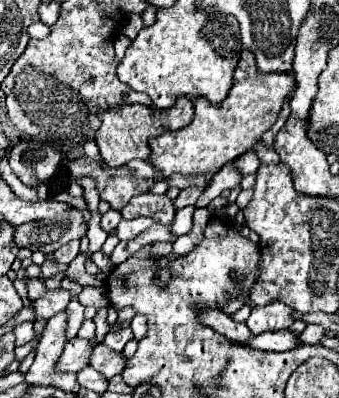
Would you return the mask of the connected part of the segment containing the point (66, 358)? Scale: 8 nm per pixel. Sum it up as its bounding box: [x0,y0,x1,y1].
[56,337,92,373]

